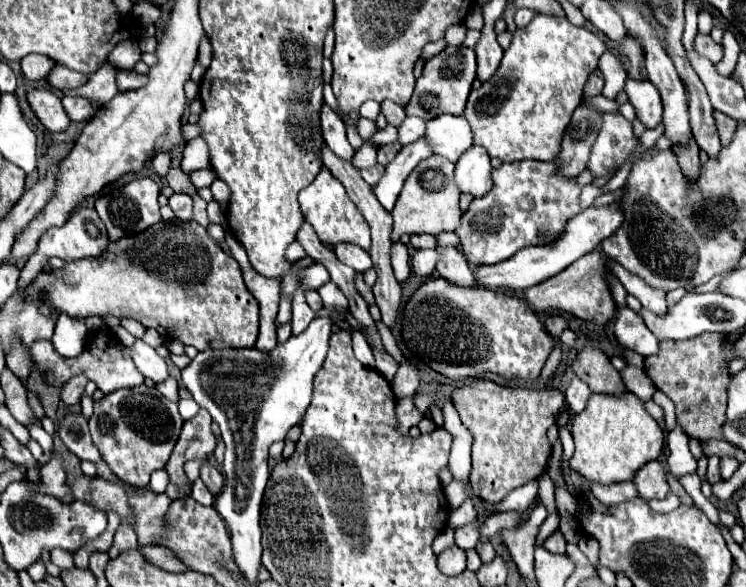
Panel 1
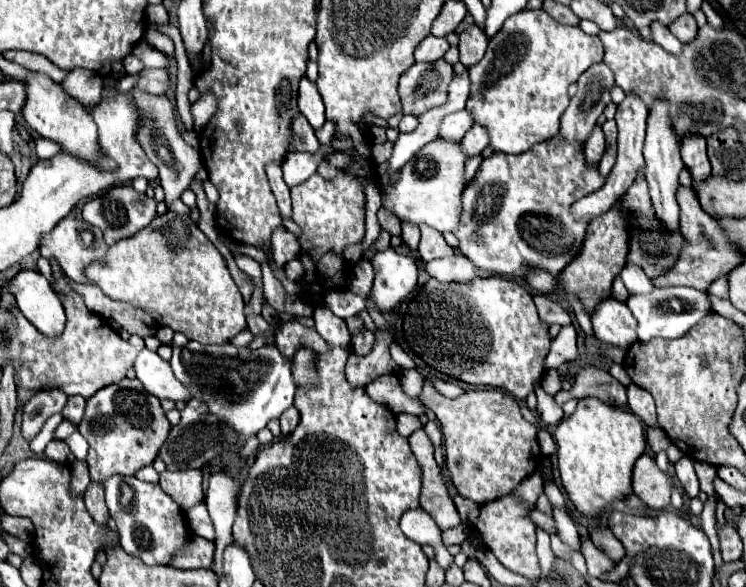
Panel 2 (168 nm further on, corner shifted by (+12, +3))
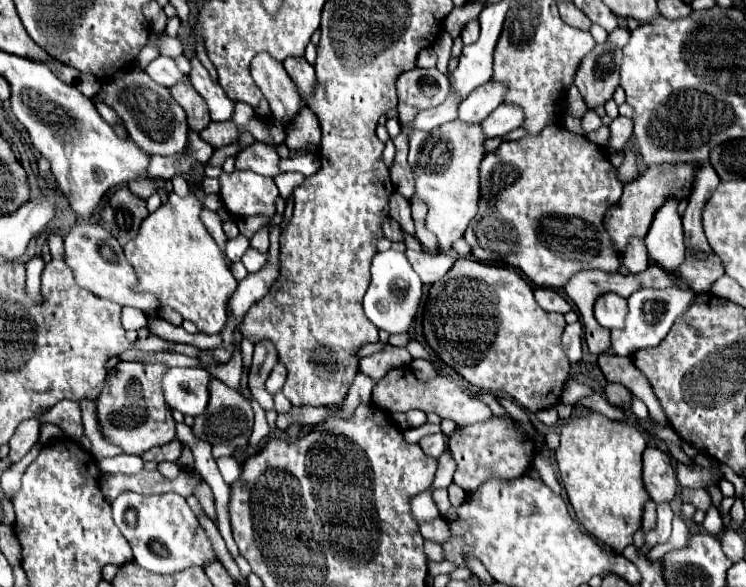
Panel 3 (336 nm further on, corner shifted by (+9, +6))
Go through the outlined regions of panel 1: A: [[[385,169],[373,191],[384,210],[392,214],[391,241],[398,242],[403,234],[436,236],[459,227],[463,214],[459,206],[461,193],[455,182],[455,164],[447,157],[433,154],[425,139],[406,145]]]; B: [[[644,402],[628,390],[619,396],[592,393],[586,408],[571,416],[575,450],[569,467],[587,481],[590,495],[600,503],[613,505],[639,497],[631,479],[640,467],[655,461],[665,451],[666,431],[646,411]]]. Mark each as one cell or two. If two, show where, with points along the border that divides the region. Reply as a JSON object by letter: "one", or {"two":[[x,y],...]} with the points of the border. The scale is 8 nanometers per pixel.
{"A":{"two":[[433,154],[424,158],[407,175],[391,212]]},"B":{"two":[[631,480],[610,484],[592,481],[587,485]]}}

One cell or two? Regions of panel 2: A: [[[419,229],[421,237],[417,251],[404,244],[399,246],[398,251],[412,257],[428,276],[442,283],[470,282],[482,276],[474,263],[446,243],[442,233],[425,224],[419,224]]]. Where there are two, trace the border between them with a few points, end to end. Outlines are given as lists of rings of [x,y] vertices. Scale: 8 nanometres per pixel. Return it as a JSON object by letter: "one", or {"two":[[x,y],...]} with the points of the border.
{"A":{"two":[[456,250],[452,255],[428,260],[422,259],[416,253],[417,251]]}}

